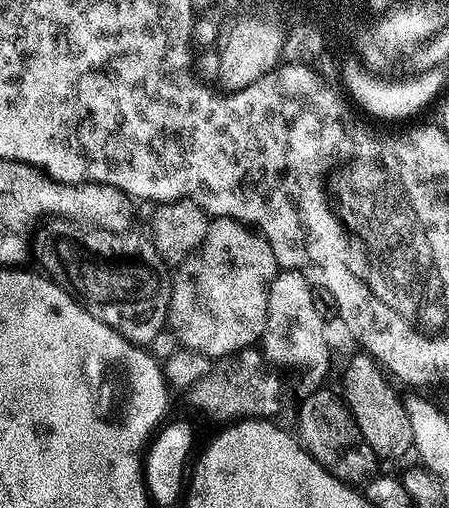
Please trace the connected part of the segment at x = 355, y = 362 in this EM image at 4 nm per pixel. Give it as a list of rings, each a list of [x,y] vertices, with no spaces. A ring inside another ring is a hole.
[[[366,353],[358,354],[348,361],[347,368],[343,371],[341,392],[348,410],[355,419],[358,436],[380,460],[399,459],[407,454],[410,456],[415,446],[413,425],[409,425],[409,413],[403,405],[403,399],[391,388],[387,381],[388,376],[380,364]]]

